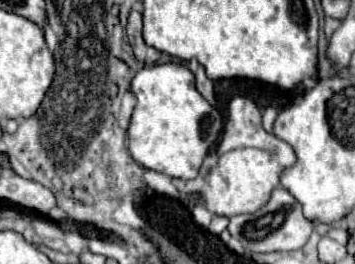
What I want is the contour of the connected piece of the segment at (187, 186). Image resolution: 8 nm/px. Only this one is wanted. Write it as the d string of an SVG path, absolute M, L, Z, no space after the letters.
M234 97L230 101L228 121L216 153L210 153L205 158L196 178L192 181L174 179L174 185L182 193L200 193L206 199L206 209L214 213L208 231L220 235L228 227L226 217L254 213L262 205L266 205L272 191L280 185L282 171L286 167L292 167L294 163L296 163L294 149L276 135L264 131L262 115L254 101L248 97Z

